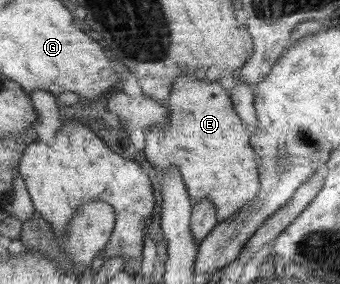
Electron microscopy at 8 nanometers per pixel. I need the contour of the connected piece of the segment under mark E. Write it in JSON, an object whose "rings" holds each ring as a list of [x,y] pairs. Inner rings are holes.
{"rings":[[[181,74],[171,82],[169,101],[167,101],[168,125],[153,126],[145,131],[144,156],[149,164],[163,174],[167,168],[175,166],[181,174],[181,180],[185,184],[187,196],[191,200],[191,205],[195,202],[207,198],[211,200],[215,210],[217,222],[224,222],[243,209],[247,202],[255,198],[259,191],[261,181],[258,177],[258,167],[260,161],[255,155],[254,149],[250,147],[250,131],[239,119],[239,115],[234,110],[230,96],[217,80],[207,82],[195,76],[185,76]]]}

